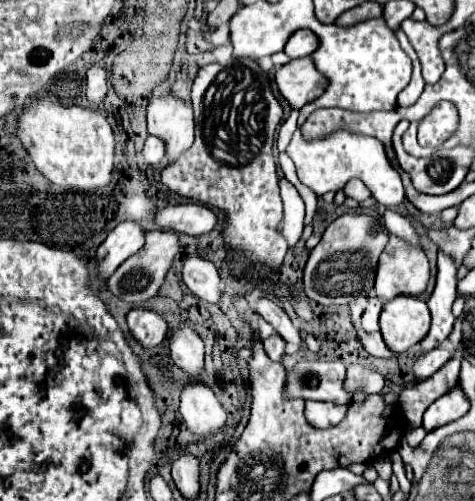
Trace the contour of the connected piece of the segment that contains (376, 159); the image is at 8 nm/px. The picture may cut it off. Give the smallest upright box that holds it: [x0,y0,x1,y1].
[285,132,405,206]

